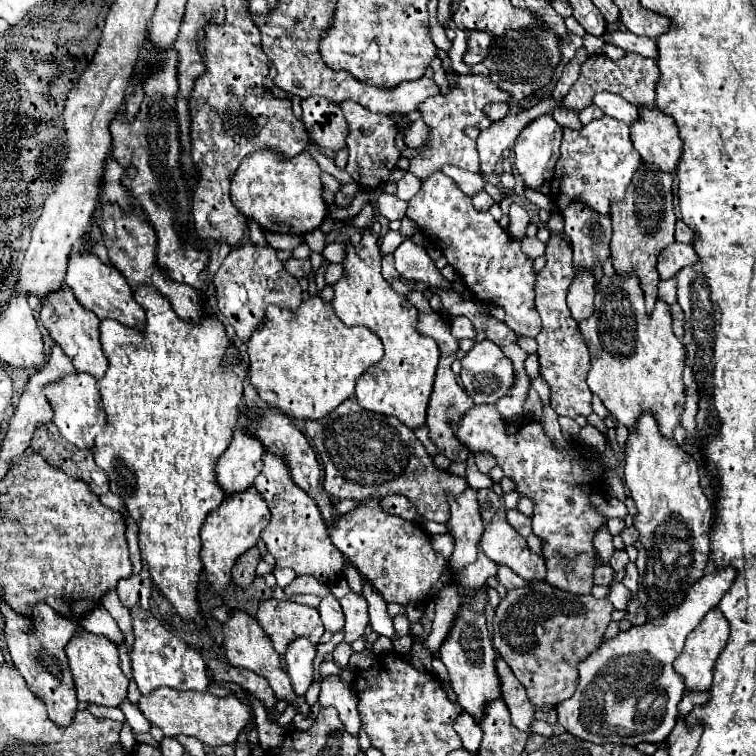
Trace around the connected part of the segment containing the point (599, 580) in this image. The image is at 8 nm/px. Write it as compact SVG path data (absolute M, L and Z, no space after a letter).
M599 565L595 569L595 585L605 585L609 587L613 583L613 577L615 577L615 571L609 567L609 565Z

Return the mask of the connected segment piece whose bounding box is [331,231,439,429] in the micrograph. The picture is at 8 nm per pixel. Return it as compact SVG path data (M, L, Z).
M371 231L363 233L361 243L345 243L343 259L345 275L333 285L333 309L345 325L365 325L377 333L383 341L385 355L377 365L369 367L361 379L357 379L355 397L359 405L373 413L393 415L407 427L415 429L425 423L427 403L433 389L433 377L439 361L437 343L429 337L421 337L415 331L417 309L407 301L405 295L393 291L393 287L381 275L381 253L377 237Z

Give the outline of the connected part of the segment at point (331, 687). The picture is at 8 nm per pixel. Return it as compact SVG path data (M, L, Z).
M339 675L325 677L321 683L319 703L321 703L321 707L333 705L339 711L339 717L341 717L345 729L353 735L359 733L361 719L357 713L357 693L351 683L343 683Z

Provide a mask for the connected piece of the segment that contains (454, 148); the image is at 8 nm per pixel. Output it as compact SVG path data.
M449 57L443 61L441 69L445 73L453 73L457 77L457 83L449 85L447 95L435 95L433 99L427 99L417 107L421 119L429 127L423 151L409 157L409 173L413 173L419 179L427 179L435 171L441 171L445 165L455 165L471 173L479 173L479 155L475 149L475 141L465 137L465 127L476 127L480 131L489 128L492 121L486 116L483 118L483 107L493 101L509 101L509 95L501 91L489 77L455 73Z

